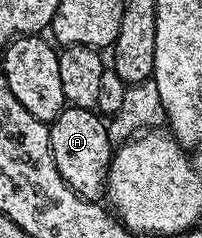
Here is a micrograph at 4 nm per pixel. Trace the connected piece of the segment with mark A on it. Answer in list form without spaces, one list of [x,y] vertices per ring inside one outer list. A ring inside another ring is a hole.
[[[69,105],[56,117],[53,123],[49,124],[50,144],[52,145],[52,159],[60,176],[67,182],[67,185],[82,196],[85,200],[97,200],[106,190],[106,178],[110,172],[110,161],[114,158],[115,148],[110,147],[112,136],[107,120],[97,110],[89,111]]]

